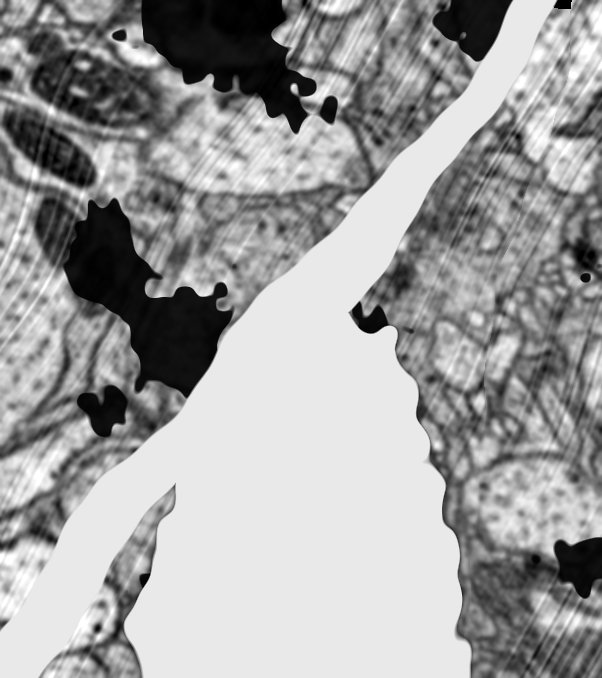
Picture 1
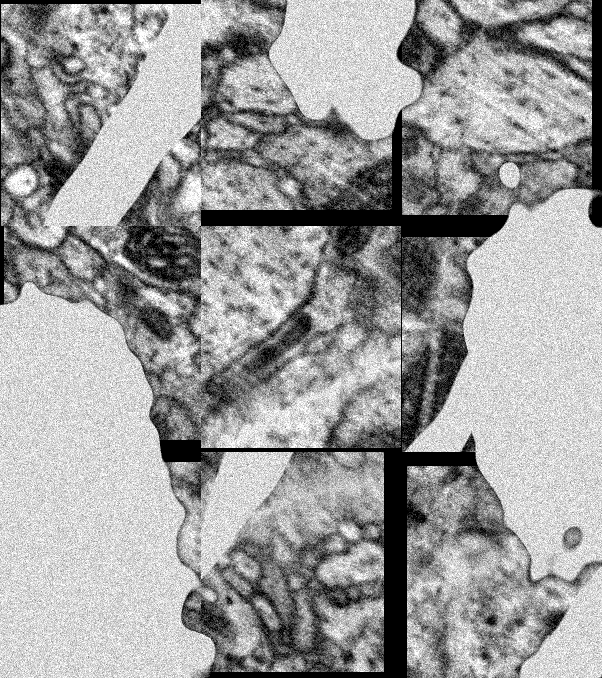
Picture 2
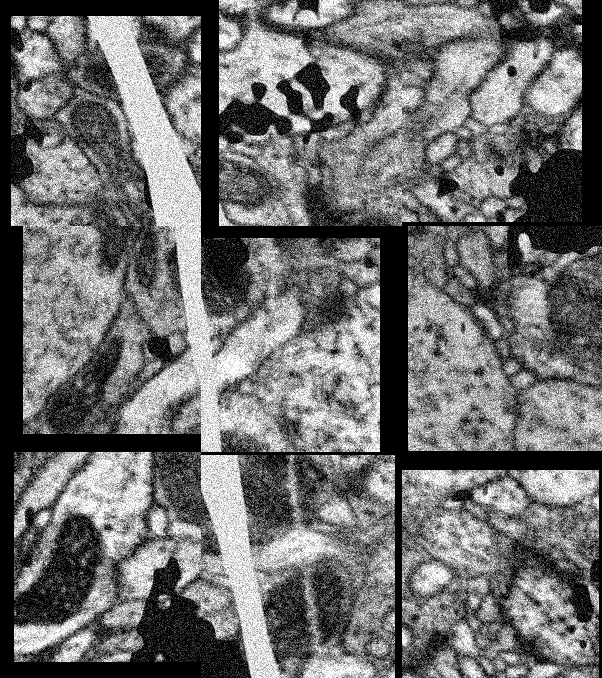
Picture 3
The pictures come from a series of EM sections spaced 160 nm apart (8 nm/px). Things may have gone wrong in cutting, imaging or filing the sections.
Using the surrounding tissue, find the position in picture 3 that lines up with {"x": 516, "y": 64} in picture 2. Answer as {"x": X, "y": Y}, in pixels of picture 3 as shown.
{"x": 295, "y": 41}

